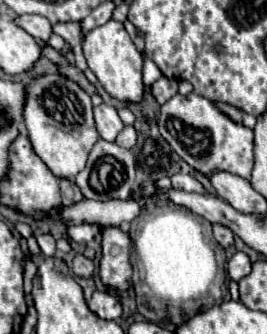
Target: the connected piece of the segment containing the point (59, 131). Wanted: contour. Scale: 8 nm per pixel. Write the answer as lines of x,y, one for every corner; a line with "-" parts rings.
44,74
26,84
26,92
28,102
24,108
24,122
36,154
56,178
72,180
80,170
84,170
84,162
100,138
92,120
90,96
62,74

